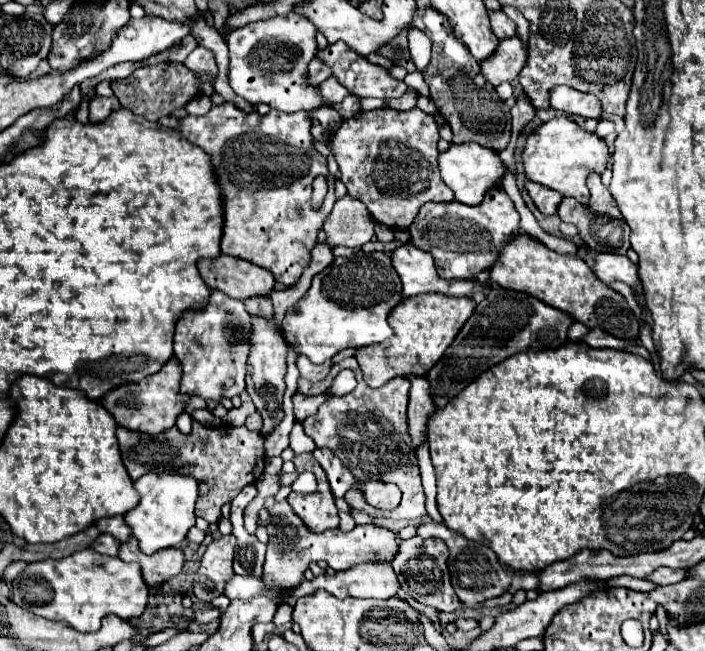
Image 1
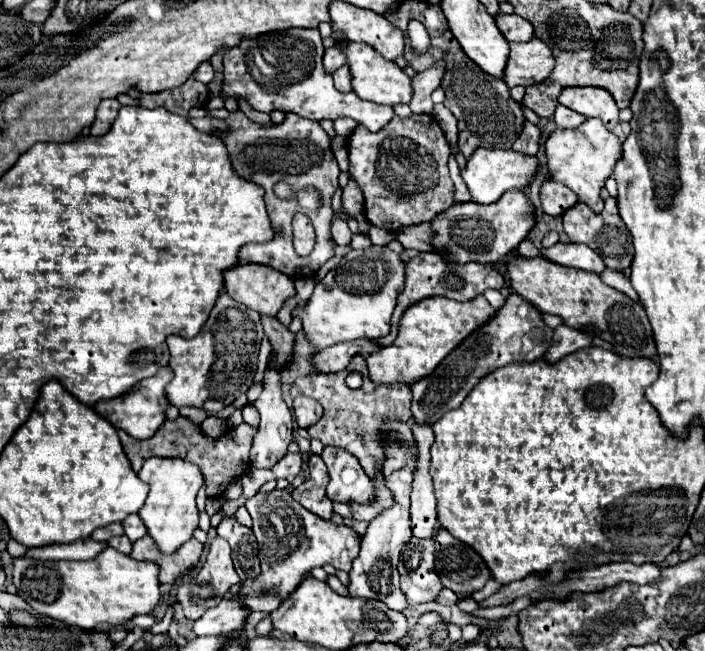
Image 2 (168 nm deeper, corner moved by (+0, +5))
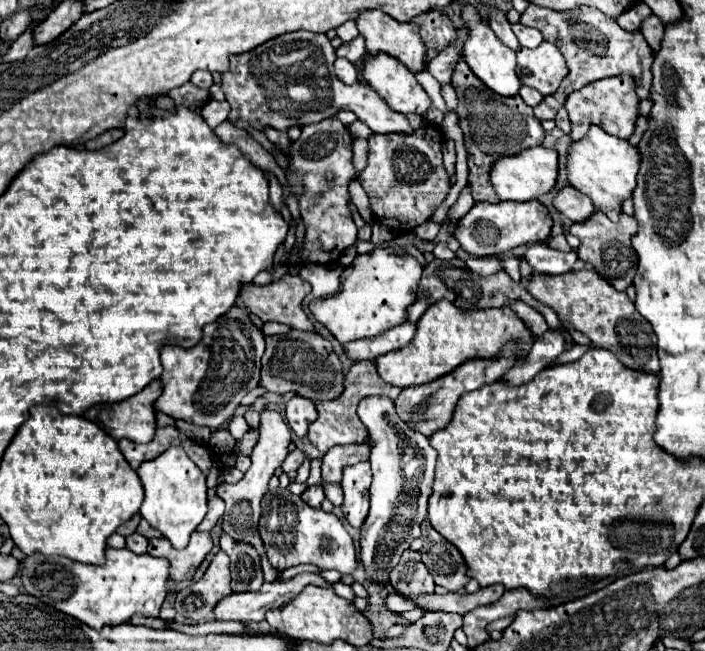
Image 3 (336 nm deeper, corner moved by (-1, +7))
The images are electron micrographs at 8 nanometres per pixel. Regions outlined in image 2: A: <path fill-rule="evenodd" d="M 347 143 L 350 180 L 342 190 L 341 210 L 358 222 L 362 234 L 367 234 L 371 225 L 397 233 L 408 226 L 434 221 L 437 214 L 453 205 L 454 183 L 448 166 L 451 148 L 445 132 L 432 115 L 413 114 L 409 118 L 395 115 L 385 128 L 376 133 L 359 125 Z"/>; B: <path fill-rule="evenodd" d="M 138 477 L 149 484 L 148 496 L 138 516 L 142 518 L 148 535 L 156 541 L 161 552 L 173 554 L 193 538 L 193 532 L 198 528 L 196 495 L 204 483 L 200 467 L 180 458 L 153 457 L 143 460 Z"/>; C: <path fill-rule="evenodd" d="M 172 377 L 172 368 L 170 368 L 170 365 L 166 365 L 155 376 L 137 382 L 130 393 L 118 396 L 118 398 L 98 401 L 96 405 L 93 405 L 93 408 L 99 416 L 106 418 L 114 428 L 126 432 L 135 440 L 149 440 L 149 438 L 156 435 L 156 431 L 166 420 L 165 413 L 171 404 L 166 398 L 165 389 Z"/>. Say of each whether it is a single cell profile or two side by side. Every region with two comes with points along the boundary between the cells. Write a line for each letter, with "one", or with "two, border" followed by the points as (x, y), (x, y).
A: two, border (350, 176), (355, 179), (361, 191), (363, 214), (370, 225)
B: one
C: one

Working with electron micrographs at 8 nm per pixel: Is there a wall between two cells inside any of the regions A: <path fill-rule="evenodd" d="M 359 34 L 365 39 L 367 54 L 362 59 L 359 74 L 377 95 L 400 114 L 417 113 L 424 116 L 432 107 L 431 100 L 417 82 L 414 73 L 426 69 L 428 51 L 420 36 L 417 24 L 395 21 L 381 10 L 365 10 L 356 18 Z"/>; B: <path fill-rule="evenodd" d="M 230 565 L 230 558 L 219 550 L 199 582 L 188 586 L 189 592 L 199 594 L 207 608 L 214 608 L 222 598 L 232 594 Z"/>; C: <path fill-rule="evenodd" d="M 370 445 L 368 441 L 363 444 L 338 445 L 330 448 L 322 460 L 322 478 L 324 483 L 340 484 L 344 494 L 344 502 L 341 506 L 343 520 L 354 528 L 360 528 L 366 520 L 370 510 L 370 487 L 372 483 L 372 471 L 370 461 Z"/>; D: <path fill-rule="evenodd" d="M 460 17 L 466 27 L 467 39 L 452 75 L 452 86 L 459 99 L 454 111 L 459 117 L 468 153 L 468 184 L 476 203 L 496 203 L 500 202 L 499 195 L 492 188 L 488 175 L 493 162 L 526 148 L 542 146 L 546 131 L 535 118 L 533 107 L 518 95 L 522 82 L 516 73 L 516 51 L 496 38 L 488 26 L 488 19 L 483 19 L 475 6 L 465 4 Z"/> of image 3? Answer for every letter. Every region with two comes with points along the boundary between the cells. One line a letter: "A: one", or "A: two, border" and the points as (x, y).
A: two, border (367, 53), (384, 52), (403, 63), (413, 73)
B: one
C: two, border (367, 461), (361, 460), (348, 466), (342, 473), (340, 483)
D: two, border (462, 56), (468, 67), (490, 89), (503, 96), (517, 95)

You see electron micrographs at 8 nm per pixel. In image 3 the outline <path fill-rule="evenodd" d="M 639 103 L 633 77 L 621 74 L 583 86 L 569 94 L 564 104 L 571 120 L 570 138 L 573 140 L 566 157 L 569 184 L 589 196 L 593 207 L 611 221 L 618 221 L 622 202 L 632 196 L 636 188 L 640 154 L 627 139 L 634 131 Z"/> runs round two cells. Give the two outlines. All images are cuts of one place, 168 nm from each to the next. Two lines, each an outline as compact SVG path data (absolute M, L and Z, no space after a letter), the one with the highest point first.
M630 74L615 75L611 78L603 78L583 86L572 94L569 94L564 108L569 113L571 120L570 138L577 141L587 135L591 125L603 128L605 132L616 138L630 138L638 118L638 105L640 99L635 93L635 83Z
M591 125L587 135L569 144L566 159L570 186L589 196L593 207L609 216L611 221L618 221L622 202L632 196L636 188L636 176L640 170L638 148L627 139L616 138L603 128Z

